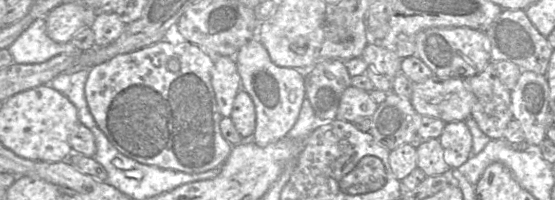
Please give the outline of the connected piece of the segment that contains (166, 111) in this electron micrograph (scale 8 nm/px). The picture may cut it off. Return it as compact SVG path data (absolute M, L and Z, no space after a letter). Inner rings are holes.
M161 40L91 67L85 84L86 101L98 127L125 156L163 169L205 172L221 166L232 149L220 131L223 116L218 110L211 84L213 66L214 57L189 41L171 44ZM170 58L179 59L181 66L177 72L168 70Z

